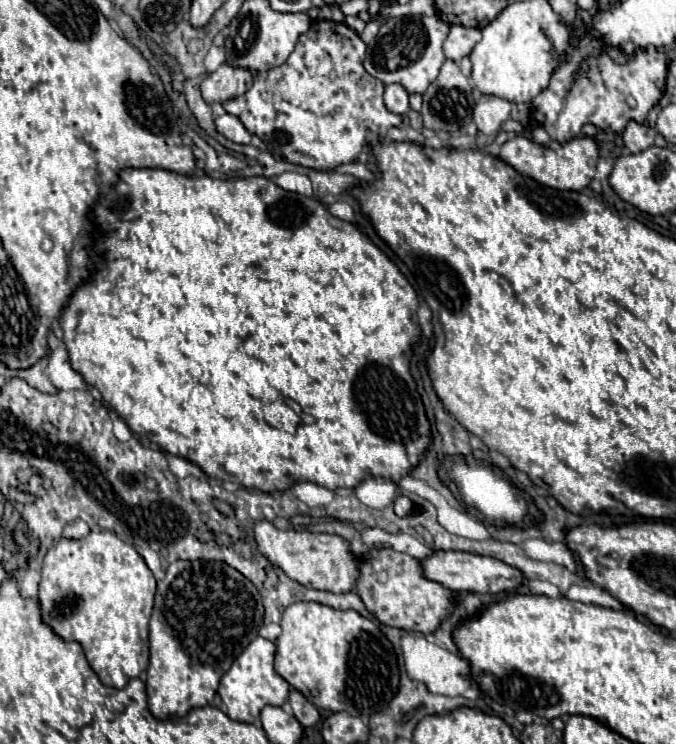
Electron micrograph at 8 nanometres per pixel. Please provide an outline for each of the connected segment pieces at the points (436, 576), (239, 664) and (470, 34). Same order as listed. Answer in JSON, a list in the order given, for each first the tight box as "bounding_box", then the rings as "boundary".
[{"bounding_box":[419,551,523,593],"boundary":[[[435,551],[433,555],[425,557],[419,561],[421,571],[427,579],[441,583],[445,589],[451,591],[473,591],[473,593],[501,593],[501,591],[511,591],[523,583],[523,575],[493,559],[493,557],[483,557],[483,555],[473,555],[473,553],[463,553],[463,551]]]},{"bounding_box":[217,637,289,723],"boundary":[[[257,637],[233,661],[231,669],[221,677],[217,693],[221,695],[223,705],[225,705],[225,713],[231,719],[243,721],[243,723],[255,723],[255,719],[259,719],[259,713],[261,713],[261,709],[265,705],[281,707],[287,701],[287,697],[289,697],[289,683],[285,683],[285,679],[281,679],[273,671],[273,655],[275,655],[275,643],[269,641],[269,639]]]},{"bounding_box":[445,25,481,63],"boundary":[[[453,25],[449,31],[449,37],[445,41],[445,57],[459,63],[463,57],[469,57],[473,47],[481,41],[479,29],[467,29],[461,25]]]}]

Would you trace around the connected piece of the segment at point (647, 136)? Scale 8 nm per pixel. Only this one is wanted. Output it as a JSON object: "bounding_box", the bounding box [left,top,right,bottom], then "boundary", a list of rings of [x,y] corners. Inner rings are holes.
{"bounding_box":[623,123,655,153],"boundary":[[[629,123],[623,131],[623,143],[631,153],[641,153],[653,145],[655,129],[639,123]]]}

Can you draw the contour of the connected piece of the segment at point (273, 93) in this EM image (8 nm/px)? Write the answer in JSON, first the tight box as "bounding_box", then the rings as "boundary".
{"bounding_box":[221,21,403,171],"boundary":[[[313,21],[283,65],[255,73],[251,89],[221,105],[239,117],[271,153],[279,153],[289,163],[319,171],[351,163],[369,139],[383,139],[391,127],[403,121],[385,107],[385,85],[365,71],[365,47],[345,23]]]}

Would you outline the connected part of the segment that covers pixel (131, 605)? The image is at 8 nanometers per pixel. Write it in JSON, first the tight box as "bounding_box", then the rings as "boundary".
{"bounding_box":[39,531,155,689],"boundary":[[[91,531],[85,539],[59,539],[45,555],[39,583],[39,605],[45,625],[63,641],[77,641],[99,679],[115,689],[123,689],[131,679],[149,667],[149,617],[155,597],[155,577],[133,545],[121,541],[111,531]]]}

